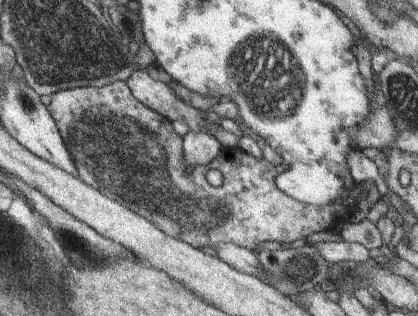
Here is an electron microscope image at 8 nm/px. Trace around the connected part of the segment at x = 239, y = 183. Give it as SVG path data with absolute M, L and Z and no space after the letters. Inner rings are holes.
M119 80L101 87L85 86L62 90L61 92L54 93L51 103L48 105L48 109L50 110L53 120L60 131L61 138L65 143L65 147L67 147L67 151L70 151L73 154L75 159L74 164L78 167L79 178L93 187L93 189L97 189L101 194L109 197L111 200L116 200L124 207L127 207L128 209L131 209L131 211L137 213L139 216L142 216L150 222L158 225L166 235L171 236L172 238L179 238L179 240L186 242L193 248L197 248L199 250L205 248L208 245L208 234L206 229L219 229L220 225L235 225L235 237L245 237L245 247L243 248L247 248L248 250L250 241L253 241L253 249L256 249L257 245L268 241L276 241L282 244L293 243L293 241L297 241L297 239L305 240L305 237L307 237L307 235L311 235L312 233L331 229L331 227L334 225L334 221L339 221L339 219L341 219L340 214L345 211L343 205L345 205L347 198L344 198L343 202L335 202L334 204L319 207L311 204L304 204L303 202L297 200L296 196L285 194L275 185L275 177L283 173L285 169L288 168L288 165L279 165L279 167L274 167L274 165L265 158L258 161L254 156L244 152L239 147L225 148L221 146L219 149L217 169L223 173L222 175L225 177L225 185L221 185L216 188L215 185L211 185L211 181L207 181L207 178L205 178L205 174L207 171L209 171L209 167L211 167L211 165L215 167L215 161L213 161L213 163L209 162L209 165L205 165L205 167L197 167L197 169L194 169L193 167L191 175L187 175L187 167L189 165L187 165L186 161L191 160L192 157L188 156L184 151L184 137L179 135L179 129L175 129L175 121L169 121L166 117L163 117L163 114L157 113L154 109L151 109L150 106L143 105L143 102L140 102L134 96L134 93L130 90L130 87L127 85L126 81Z

